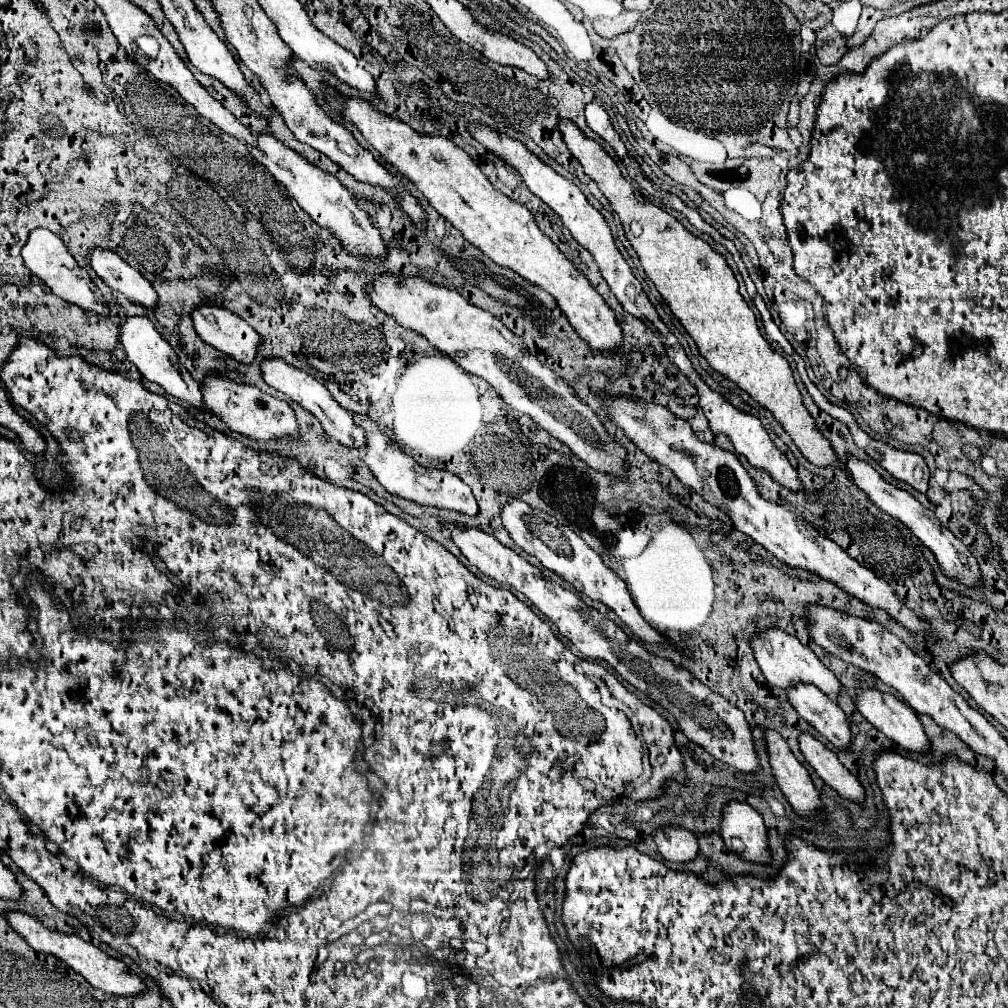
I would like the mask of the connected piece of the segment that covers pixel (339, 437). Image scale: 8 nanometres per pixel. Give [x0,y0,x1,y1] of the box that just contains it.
[262,359,366,449]

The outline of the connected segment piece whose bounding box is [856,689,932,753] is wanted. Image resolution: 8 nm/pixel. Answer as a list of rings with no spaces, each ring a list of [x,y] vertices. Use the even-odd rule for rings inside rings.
[[[858,689],[856,707],[878,731],[882,731],[888,739],[892,739],[900,747],[904,747],[908,751],[916,751],[916,753],[928,753],[932,749],[932,743],[918,719],[918,713],[906,701],[892,697],[888,693],[882,693],[878,689]]]

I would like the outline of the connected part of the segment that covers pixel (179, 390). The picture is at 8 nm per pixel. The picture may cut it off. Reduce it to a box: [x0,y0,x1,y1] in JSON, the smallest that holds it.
[120,317,206,411]

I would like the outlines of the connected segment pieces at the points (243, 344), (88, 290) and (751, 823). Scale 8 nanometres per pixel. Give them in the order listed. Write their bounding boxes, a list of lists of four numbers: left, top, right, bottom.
[[192,305,262,363],[22,229,110,317],[720,801,770,865]]

